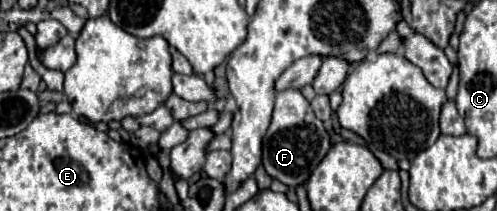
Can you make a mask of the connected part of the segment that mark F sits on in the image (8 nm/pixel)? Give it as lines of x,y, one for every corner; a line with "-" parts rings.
284,89
276,97
270,127
262,139
262,165
272,179
286,183
288,187
304,185
316,165
330,149
330,135
322,121
316,119
310,103
298,89

